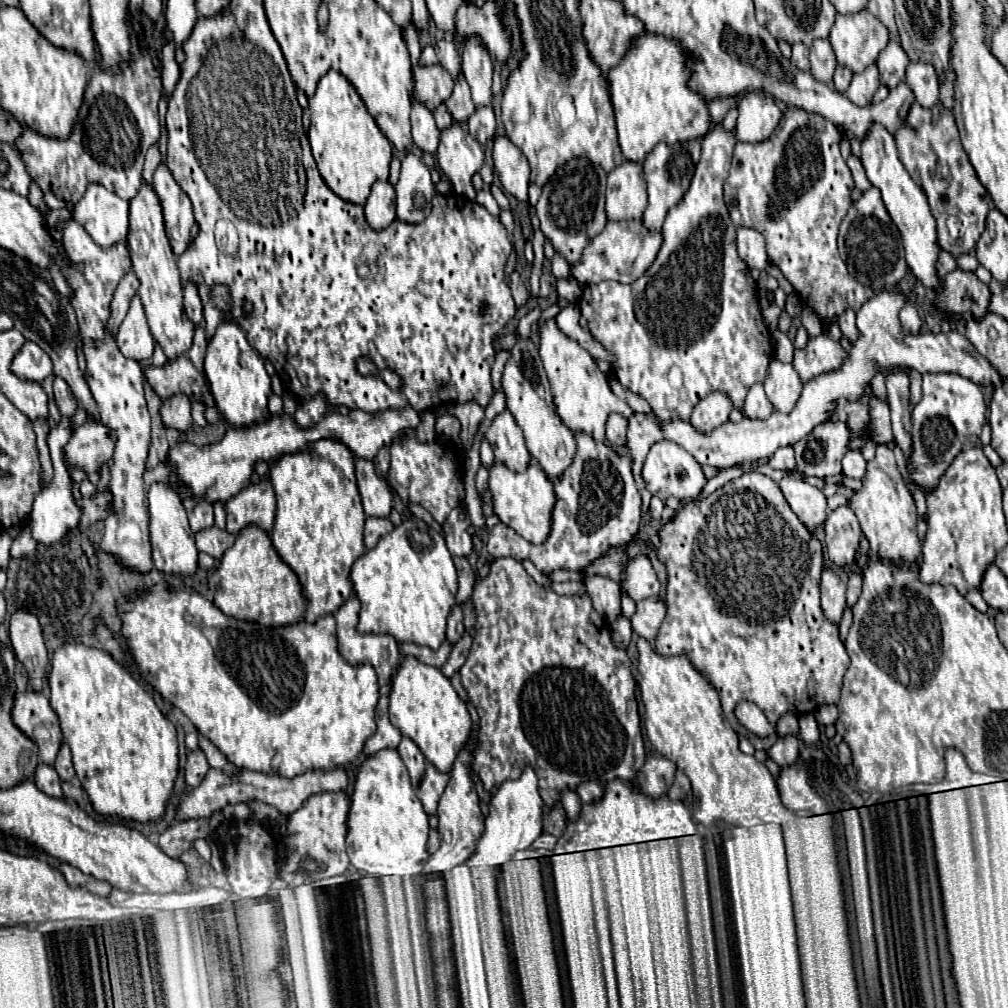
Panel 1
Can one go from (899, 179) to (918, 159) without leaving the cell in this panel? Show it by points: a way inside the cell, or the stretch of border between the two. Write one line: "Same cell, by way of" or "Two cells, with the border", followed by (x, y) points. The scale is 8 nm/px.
Two cells, with the border (894, 136), (898, 155), (906, 171), (908, 171), (910, 177), (926, 194), (930, 209), (937, 221), (937, 238), (941, 247)

